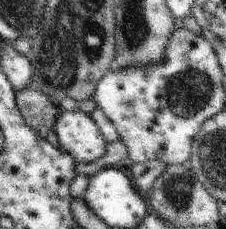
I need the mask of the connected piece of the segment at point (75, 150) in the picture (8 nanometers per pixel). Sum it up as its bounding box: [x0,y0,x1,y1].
[54,111,108,164]

